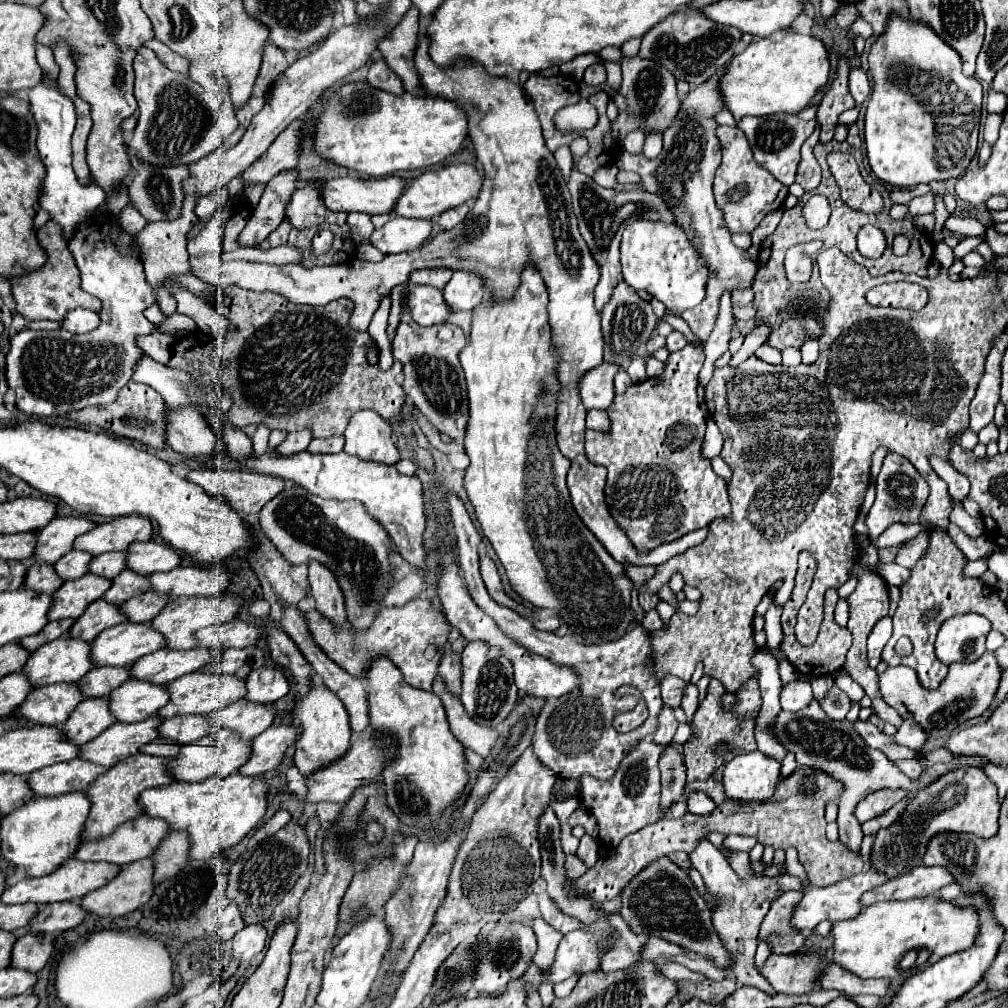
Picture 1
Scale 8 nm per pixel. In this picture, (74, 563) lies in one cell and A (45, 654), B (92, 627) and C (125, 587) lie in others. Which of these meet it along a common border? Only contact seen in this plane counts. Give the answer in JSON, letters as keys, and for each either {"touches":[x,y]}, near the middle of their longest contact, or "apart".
{"A":"apart","B":"apart","C":"apart"}

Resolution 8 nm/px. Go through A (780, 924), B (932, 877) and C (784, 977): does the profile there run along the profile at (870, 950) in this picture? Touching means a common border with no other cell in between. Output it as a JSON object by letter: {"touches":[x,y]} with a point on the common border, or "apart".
{"A":"apart","B":{"touches":[901,899]},"C":{"touches":[833,948]}}

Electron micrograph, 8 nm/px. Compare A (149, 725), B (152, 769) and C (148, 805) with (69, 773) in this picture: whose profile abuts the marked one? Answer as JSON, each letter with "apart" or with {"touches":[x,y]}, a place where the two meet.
{"A":{"touches":[91,762]},"B":{"touches":[95,779]},"C":"apart"}

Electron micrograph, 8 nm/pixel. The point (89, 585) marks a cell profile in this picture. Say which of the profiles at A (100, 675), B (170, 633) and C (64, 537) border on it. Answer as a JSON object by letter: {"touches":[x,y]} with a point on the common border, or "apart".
{"A":"apart","B":"apart","C":"apart"}

